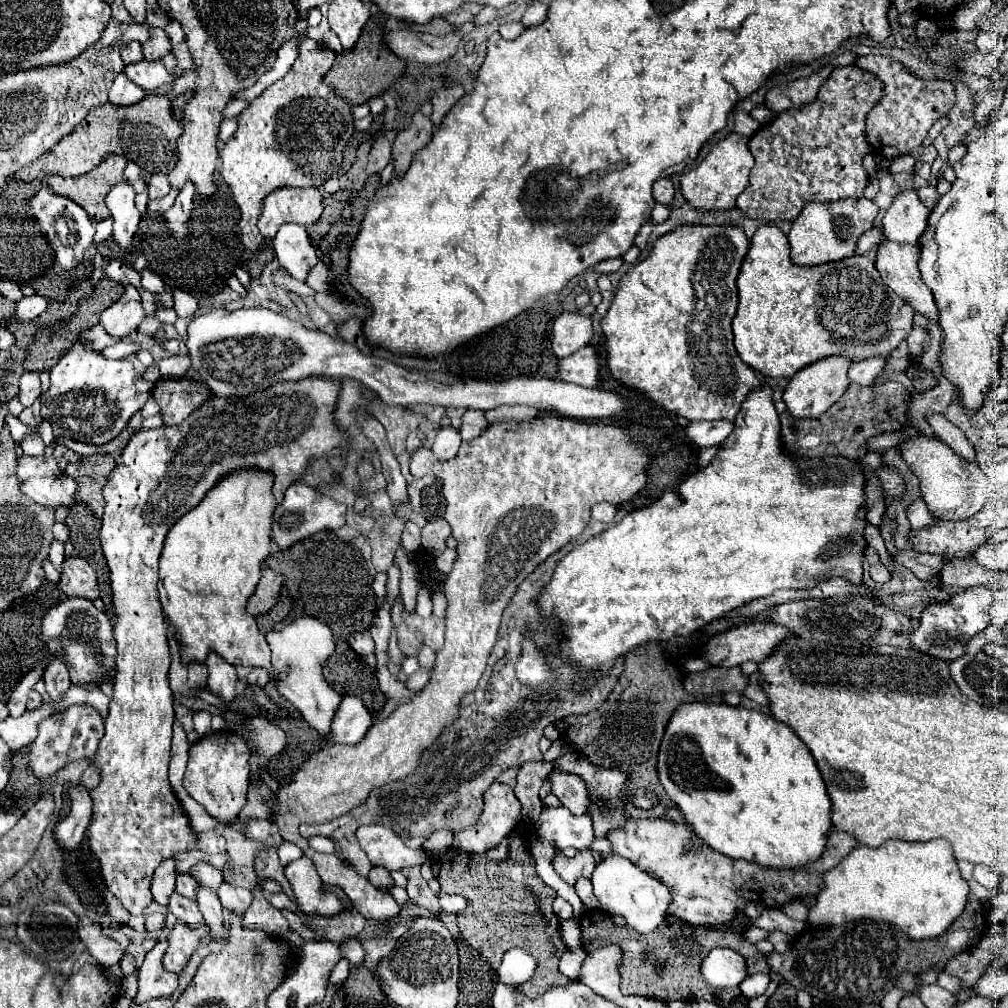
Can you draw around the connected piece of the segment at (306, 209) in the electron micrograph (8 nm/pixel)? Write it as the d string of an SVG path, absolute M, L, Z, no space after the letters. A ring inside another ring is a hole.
M279 187L263 201L263 213L259 217L259 231L263 237L273 239L283 223L311 225L321 213L321 191L315 187Z

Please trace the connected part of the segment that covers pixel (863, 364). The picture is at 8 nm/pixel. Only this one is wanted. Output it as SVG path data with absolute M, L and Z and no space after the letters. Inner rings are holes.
M883 355L857 361L849 369L849 379L859 385L871 385L887 369L887 365L889 365L889 357L883 357Z

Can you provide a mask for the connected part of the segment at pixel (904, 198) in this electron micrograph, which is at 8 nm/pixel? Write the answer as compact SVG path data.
M915 189L895 195L889 211L883 217L885 239L917 245L927 229L927 217L929 209L919 201Z

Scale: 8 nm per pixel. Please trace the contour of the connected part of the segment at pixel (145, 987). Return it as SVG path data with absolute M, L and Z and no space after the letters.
M161 939L145 957L139 969L139 991L135 999L139 1003L149 1001L151 997L167 997L179 989L179 975L173 975L163 969L161 959L167 949L167 941Z

